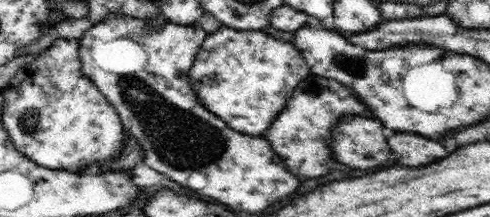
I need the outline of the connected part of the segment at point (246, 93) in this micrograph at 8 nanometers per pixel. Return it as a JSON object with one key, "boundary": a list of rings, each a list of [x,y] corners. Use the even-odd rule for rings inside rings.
{"boundary":[[[222,25],[216,31],[206,34],[187,74],[191,78],[191,86],[197,98],[212,114],[215,113],[223,121],[227,121],[232,130],[257,137],[271,127],[273,119],[283,111],[298,83],[305,79],[309,72],[310,67],[293,42],[276,39],[264,30],[238,30]]]}

